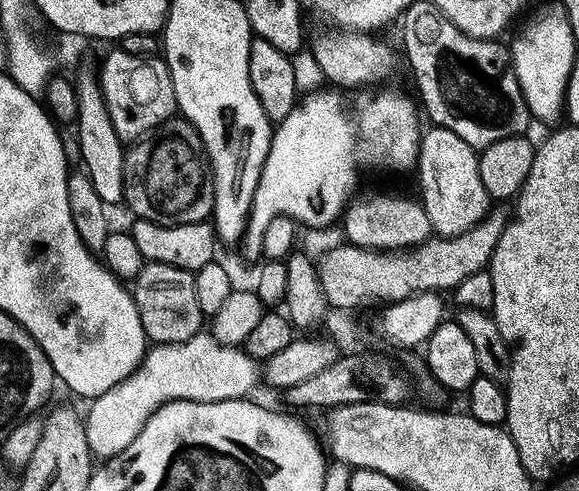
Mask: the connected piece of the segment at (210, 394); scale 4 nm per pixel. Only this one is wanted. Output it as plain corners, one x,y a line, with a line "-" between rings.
204,331
182,343
153,344
145,352
144,360
140,362
139,367
125,381
120,381
102,395
91,398
89,405
92,406
89,407
88,413
86,412
84,417
86,443
90,447
93,458
117,457
122,450
130,447
130,443
134,443
134,439
150,419
154,410
162,408
168,401
234,401
244,399
251,394
248,392
255,387
256,380
259,382
261,377
261,366
254,358
248,356
243,348
218,343
218,339
214,339

